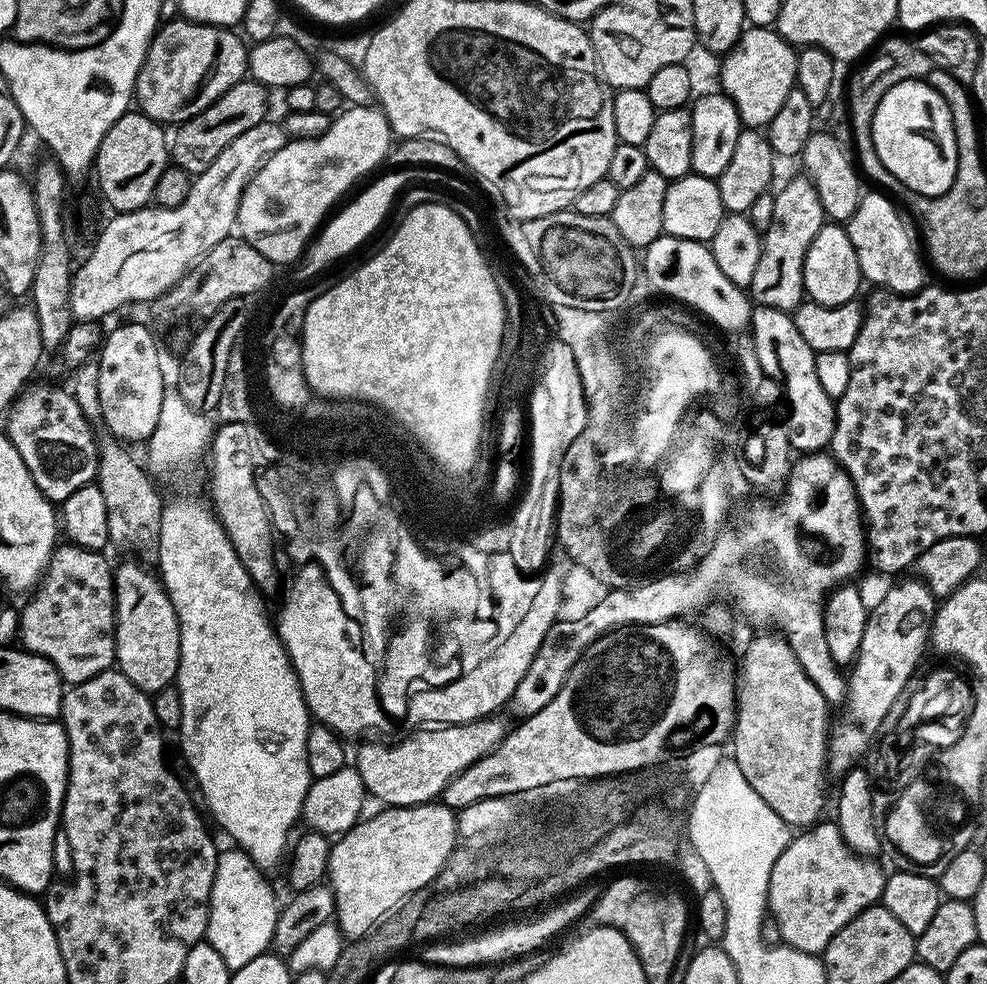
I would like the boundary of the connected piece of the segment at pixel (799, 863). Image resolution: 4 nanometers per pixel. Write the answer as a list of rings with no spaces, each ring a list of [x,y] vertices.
[[[835,822],[817,823],[793,835],[770,874],[767,911],[776,919],[780,940],[790,948],[823,954],[830,938],[862,910],[883,897],[886,872],[849,851]]]

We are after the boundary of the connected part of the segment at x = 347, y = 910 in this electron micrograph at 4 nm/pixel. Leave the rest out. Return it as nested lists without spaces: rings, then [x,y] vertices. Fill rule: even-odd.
[[[443,802],[415,804],[413,808],[388,806],[380,811],[384,812],[369,820],[361,819],[349,832],[343,833],[328,854],[326,884],[332,891],[334,924],[339,935],[349,941],[365,936],[385,916],[395,913],[408,897],[423,893],[423,888],[443,870],[456,844],[457,813]]]

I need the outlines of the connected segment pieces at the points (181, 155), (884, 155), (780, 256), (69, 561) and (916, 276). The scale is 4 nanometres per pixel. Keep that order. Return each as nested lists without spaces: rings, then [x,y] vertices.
[[[245,78],[230,86],[226,94],[222,94],[206,110],[190,120],[184,121],[175,129],[176,140],[171,141],[170,156],[175,167],[183,168],[189,174],[199,174],[207,170],[213,159],[222,154],[224,148],[238,138],[238,134],[246,134],[254,126],[265,123],[268,112],[269,89],[251,78]]]
[[[905,78],[898,82],[898,86],[886,90],[874,114],[872,137],[874,150],[882,166],[886,166],[886,170],[890,170],[890,174],[894,174],[894,178],[898,178],[900,184],[923,196],[940,196],[946,190],[950,190],[956,173],[956,131],[942,94],[935,92],[931,84],[920,78]]]
[[[807,175],[796,176],[780,193],[774,196],[774,214],[767,232],[762,236],[758,270],[750,285],[750,296],[759,307],[777,308],[791,313],[805,299],[804,259],[810,242],[826,222],[824,207],[816,187]]]
[[[71,542],[61,543],[48,559],[48,566],[32,594],[32,601],[20,612],[19,639],[24,639],[22,644],[27,651],[45,656],[56,667],[65,685],[86,682],[116,664],[118,593],[113,565],[108,565],[104,554],[90,548],[80,548]]]
[[[865,191],[861,195],[858,210],[854,210],[852,217],[846,221],[854,254],[858,254],[861,277],[867,283],[869,280],[870,283],[876,284],[872,286],[879,286],[889,292],[901,294],[918,292],[925,287],[926,280],[924,280],[925,261],[918,251],[917,241],[916,244],[912,241],[912,236],[908,233],[903,218],[900,217],[901,209],[883,191],[872,191],[876,192]]]

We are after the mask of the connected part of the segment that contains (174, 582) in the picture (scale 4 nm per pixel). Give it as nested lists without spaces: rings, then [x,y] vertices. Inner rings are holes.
[[[172,500],[163,505],[158,521],[158,549],[160,548],[160,572],[159,579],[162,587],[172,599],[172,605],[176,611],[176,617],[180,623],[180,665],[176,671],[174,686],[180,692],[182,698],[182,722],[178,729],[180,735],[180,748],[196,775],[196,784],[212,811],[212,816],[237,840],[235,842],[241,849],[247,852],[250,859],[259,866],[272,864],[280,856],[284,843],[288,840],[288,831],[292,823],[301,817],[304,799],[308,793],[308,787],[312,785],[312,775],[306,762],[306,734],[310,727],[310,713],[308,703],[304,701],[304,691],[300,689],[300,679],[292,669],[292,659],[284,644],[280,640],[280,633],[268,621],[268,612],[264,609],[261,593],[253,584],[246,566],[238,558],[226,530],[220,525],[216,513],[207,503],[199,504],[196,500]]]

